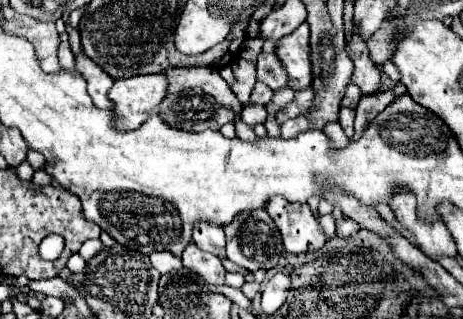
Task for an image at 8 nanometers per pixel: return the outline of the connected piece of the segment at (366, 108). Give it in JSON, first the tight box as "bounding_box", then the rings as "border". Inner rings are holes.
{"bounding_box":[352,85,406,139],"border":[[[396,85],[396,89],[392,91],[380,91],[376,95],[366,95],[362,97],[358,109],[356,109],[356,123],[354,123],[354,137],[352,139],[360,139],[360,135],[364,133],[364,129],[368,127],[368,123],[388,105],[392,103],[398,95],[404,95],[406,87],[404,85]]]}

